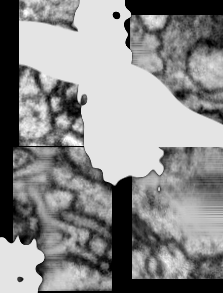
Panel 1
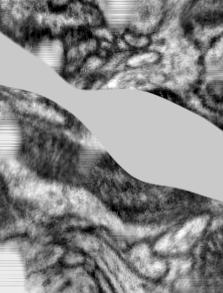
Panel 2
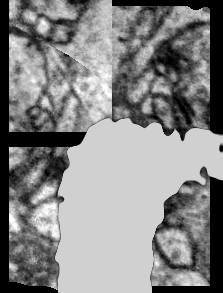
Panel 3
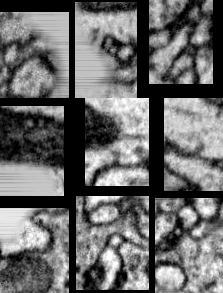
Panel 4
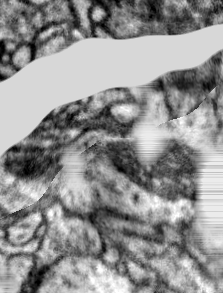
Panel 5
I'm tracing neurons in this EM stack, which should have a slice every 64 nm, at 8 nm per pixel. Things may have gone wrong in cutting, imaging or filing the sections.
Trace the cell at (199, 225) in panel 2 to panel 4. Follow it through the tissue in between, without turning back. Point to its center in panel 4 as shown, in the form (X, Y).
(34, 77)

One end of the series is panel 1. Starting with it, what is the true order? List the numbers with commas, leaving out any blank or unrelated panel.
1, 4, 3, 5, 2

